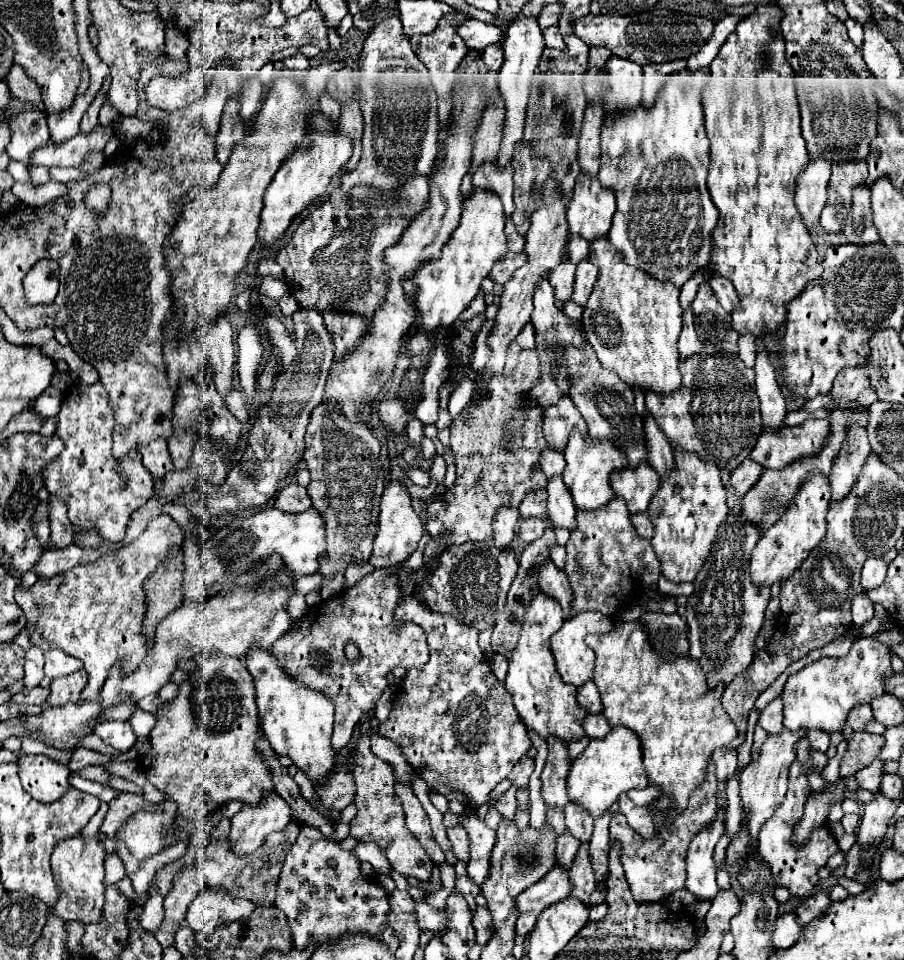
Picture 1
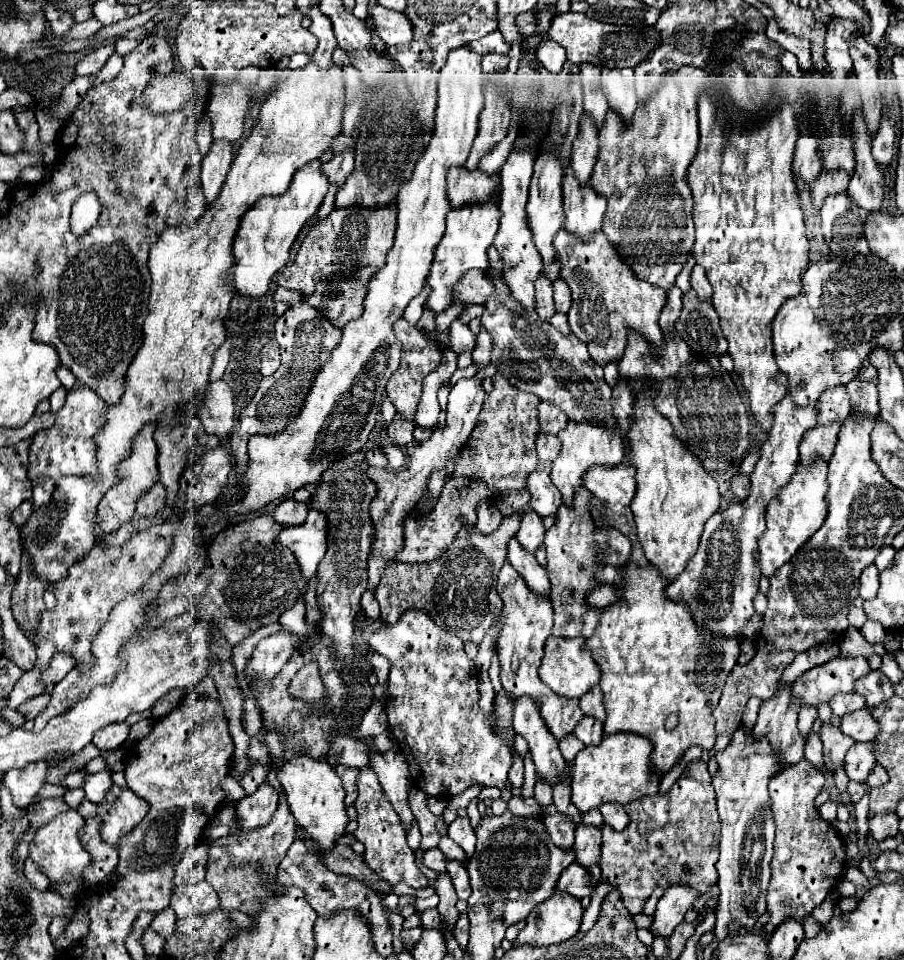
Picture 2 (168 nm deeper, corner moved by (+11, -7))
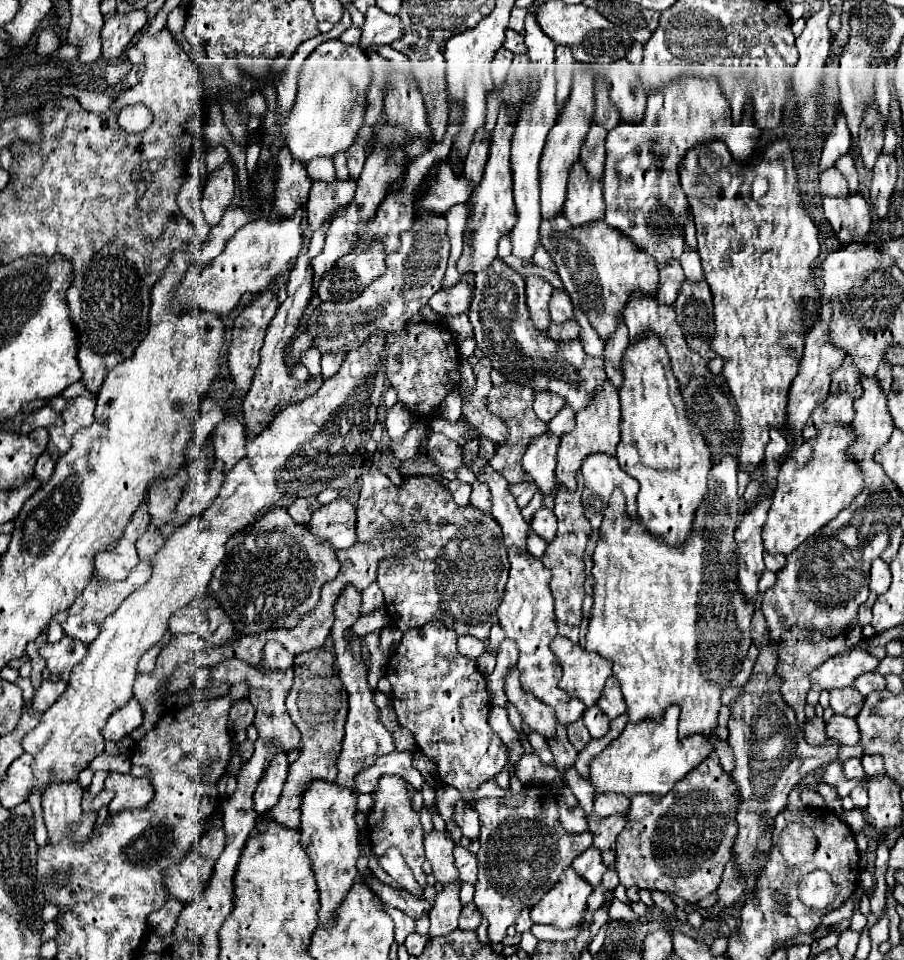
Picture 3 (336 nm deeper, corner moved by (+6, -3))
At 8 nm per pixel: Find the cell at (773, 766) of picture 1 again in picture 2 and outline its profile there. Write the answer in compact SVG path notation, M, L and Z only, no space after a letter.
M783 689L779 697L761 705L753 737L755 741L761 737L769 741L777 765L787 765L789 761L799 761L803 757L805 741L797 731L797 711L799 703L791 701L789 689Z

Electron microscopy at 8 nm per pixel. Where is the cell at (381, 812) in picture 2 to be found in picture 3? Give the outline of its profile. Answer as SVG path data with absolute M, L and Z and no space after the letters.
M382 777L382 781L378 783L378 789L372 793L374 797L374 807L368 813L368 831L370 831L370 841L374 847L374 855L380 857L382 851L386 851L388 847L398 847L408 863L408 867L414 873L414 879L420 883L420 887L426 887L426 875L422 871L422 863L424 863L424 831L422 831L422 823L420 823L420 815L412 809L412 801L408 799L408 791L406 791L406 783L402 777Z

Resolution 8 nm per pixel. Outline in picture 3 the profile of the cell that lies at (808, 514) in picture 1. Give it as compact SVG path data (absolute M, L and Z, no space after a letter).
M826 423L814 439L804 441L796 451L792 451L794 455L782 463L776 477L776 489L768 519L762 529L764 549L768 553L792 553L802 541L812 537L842 509L846 509L864 489L862 469L848 453L854 441L856 435L850 425Z

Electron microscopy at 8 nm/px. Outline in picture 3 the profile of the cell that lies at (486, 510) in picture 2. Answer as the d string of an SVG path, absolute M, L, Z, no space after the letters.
M472 483L472 493L470 493L470 505L480 509L480 511L490 511L490 491L482 483Z

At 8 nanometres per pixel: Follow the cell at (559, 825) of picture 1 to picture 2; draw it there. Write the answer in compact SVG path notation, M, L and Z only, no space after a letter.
M537 781L535 783L535 795L533 797L541 805L541 811L547 813L547 807L551 803L551 785L545 785L545 781Z

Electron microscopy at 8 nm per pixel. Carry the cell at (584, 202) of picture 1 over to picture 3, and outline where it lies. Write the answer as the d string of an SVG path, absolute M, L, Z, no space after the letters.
M576 161L568 177L568 193L562 207L562 215L572 225L584 225L602 219L602 183L588 177L582 161Z

